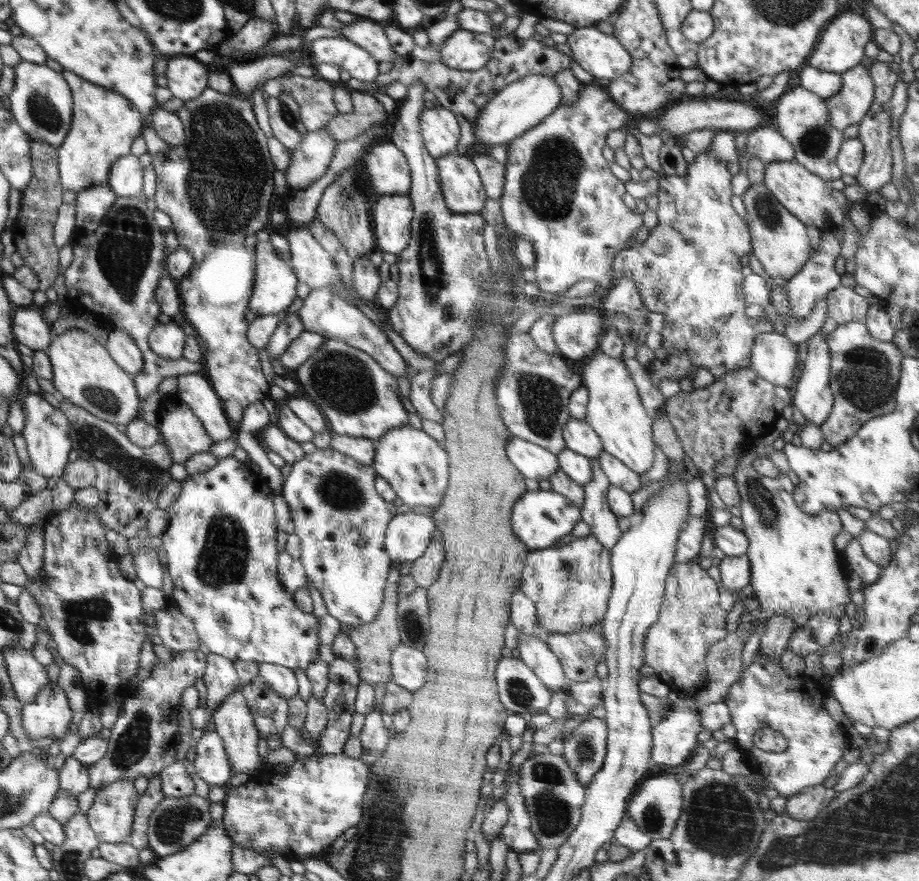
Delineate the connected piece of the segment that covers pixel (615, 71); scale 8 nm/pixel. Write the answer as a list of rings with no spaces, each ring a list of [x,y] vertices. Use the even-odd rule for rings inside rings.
[[[594,26],[574,27],[573,32],[567,35],[565,47],[570,50],[571,58],[597,79],[613,81],[626,74],[632,67],[630,53],[620,44],[615,35],[606,34]]]

